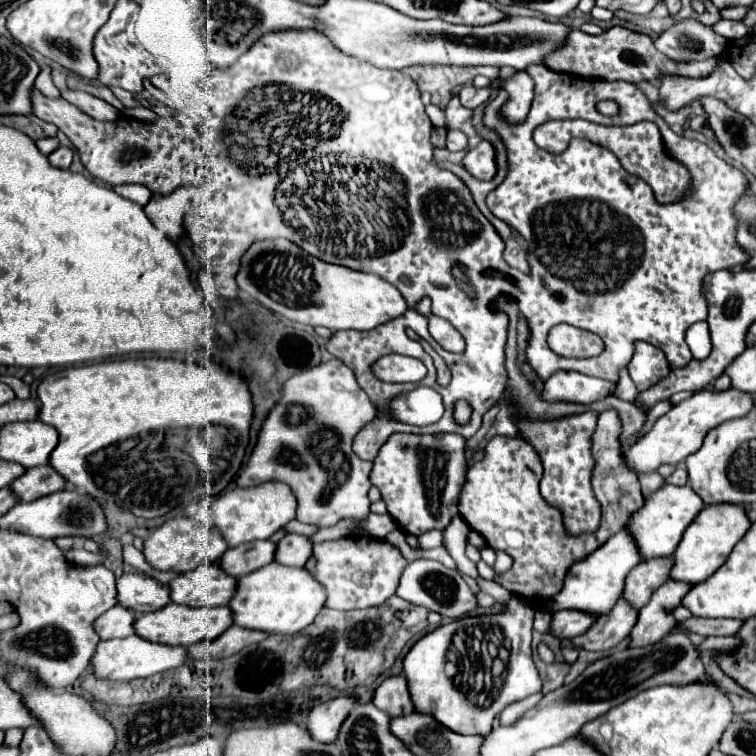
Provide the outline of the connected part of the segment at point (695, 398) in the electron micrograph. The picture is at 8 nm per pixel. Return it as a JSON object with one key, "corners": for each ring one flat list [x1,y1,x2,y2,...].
{"corners":[[702,389,694,393,690,399,674,405,664,417,660,417,654,427,638,439,636,445,632,445,628,451,622,453,624,465,630,471,636,471,636,475,658,471,660,465,678,465,688,455,696,453,702,447,702,439,712,427,718,427,724,421,744,417,752,409,752,395,742,393,738,389,726,389,726,391,712,391]]}

